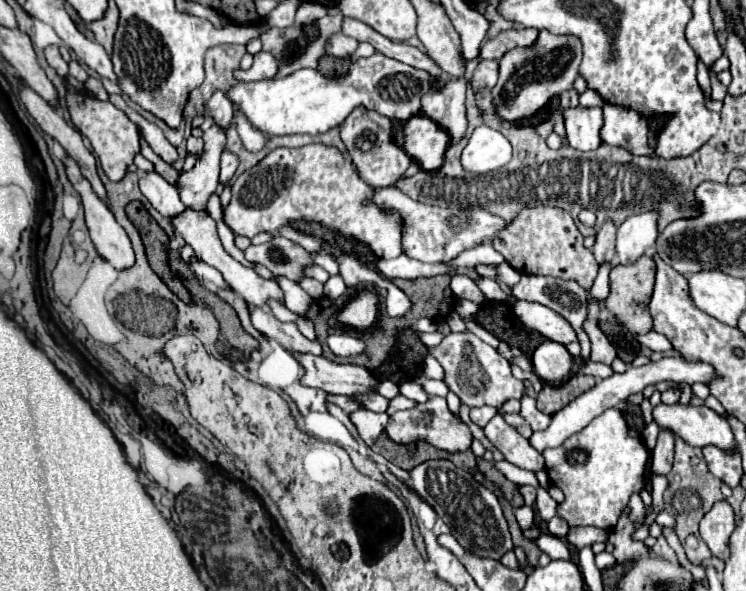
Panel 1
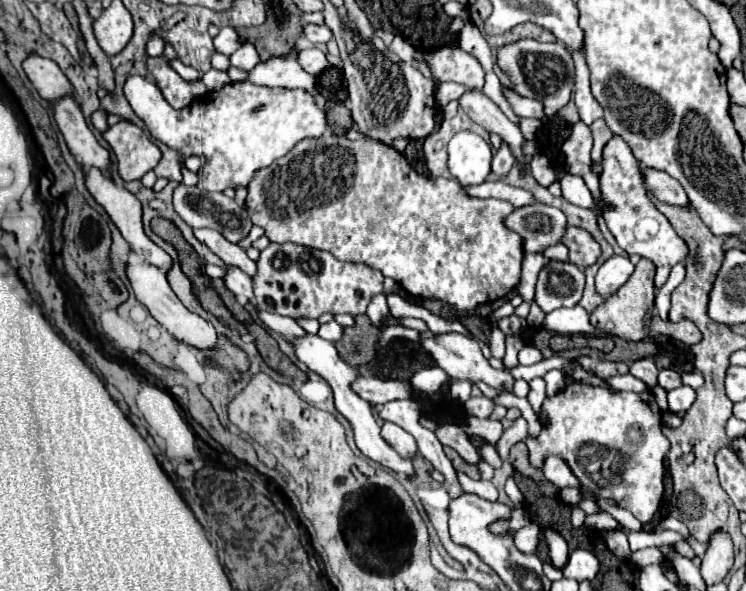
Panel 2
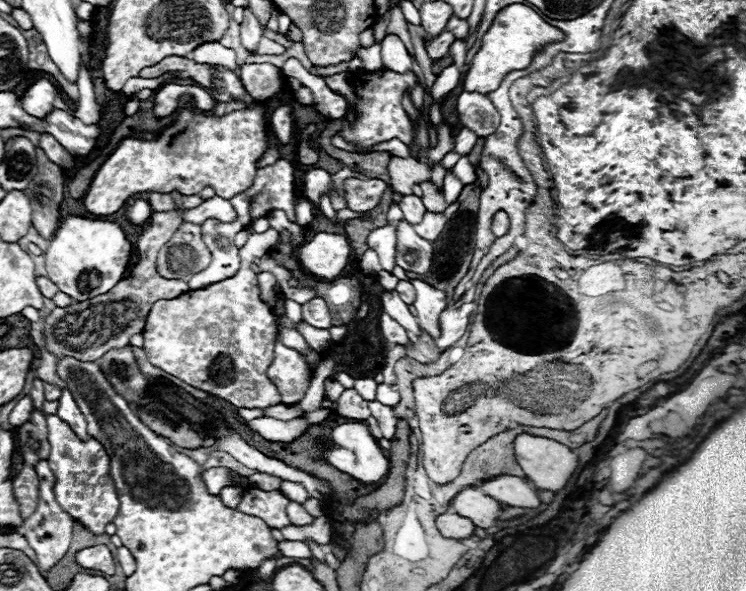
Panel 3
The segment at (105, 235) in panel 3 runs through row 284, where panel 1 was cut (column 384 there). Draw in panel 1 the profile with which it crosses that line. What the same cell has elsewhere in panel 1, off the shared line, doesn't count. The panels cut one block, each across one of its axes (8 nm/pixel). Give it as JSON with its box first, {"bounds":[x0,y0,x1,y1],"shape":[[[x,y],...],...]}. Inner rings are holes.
{"bounds":[226,54,432,136],"shape":[[[372,54],[370,58],[354,60],[354,68],[346,76],[326,78],[318,70],[302,68],[286,78],[260,80],[260,82],[238,82],[226,96],[246,116],[246,120],[258,132],[268,136],[286,134],[322,134],[334,126],[340,126],[356,106],[378,110],[392,120],[406,122],[410,116],[420,112],[420,96],[432,88],[430,76],[424,70],[400,64],[392,58]]]}

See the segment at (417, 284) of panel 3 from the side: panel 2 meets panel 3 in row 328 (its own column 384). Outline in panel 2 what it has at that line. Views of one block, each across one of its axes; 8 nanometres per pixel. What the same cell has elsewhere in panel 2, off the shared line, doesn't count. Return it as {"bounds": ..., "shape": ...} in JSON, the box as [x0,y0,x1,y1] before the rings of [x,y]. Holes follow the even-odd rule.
{"bounds":[382,422,418,458],"shape":[[[386,422],[382,426],[382,438],[402,456],[402,458],[414,458],[418,448],[416,448],[416,440],[404,432],[400,426],[392,424],[392,422]]]}

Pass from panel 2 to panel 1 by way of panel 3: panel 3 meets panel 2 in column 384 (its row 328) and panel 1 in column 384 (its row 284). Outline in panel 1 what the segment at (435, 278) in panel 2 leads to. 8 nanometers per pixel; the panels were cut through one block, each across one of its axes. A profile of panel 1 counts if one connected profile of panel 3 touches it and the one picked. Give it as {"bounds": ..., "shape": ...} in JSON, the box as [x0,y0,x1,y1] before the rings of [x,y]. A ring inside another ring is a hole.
{"bounds":[224,144,402,258],"shape":[[[328,144],[302,148],[276,148],[254,168],[246,170],[232,184],[232,202],[224,208],[224,222],[242,236],[276,232],[298,220],[318,222],[342,236],[364,242],[378,258],[402,254],[402,218],[394,210],[366,204],[374,190],[358,176],[348,154]]]}

